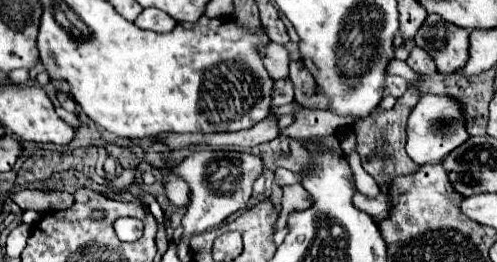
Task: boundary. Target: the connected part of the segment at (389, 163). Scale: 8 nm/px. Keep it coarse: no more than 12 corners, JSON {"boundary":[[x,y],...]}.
{"boundary":[[415,89],[357,121],[363,169],[383,187],[419,169],[405,153]]}

